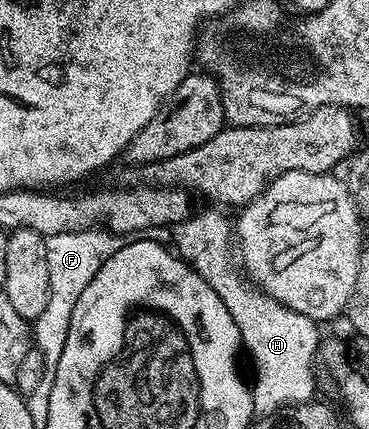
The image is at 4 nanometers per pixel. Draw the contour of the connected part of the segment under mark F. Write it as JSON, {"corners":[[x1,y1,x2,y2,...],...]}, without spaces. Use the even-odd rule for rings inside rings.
{"corners":[[101,227,46,237,48,306,44,306,44,314,32,322,32,344,41,352,47,370,54,369,60,362,60,354,64,354,64,342,68,342,68,326,72,322,72,310,76,310,76,298,80,298,84,286,96,278,96,270,100,270,100,266,104,266,104,262,108,262,119,247,119,237]]}

